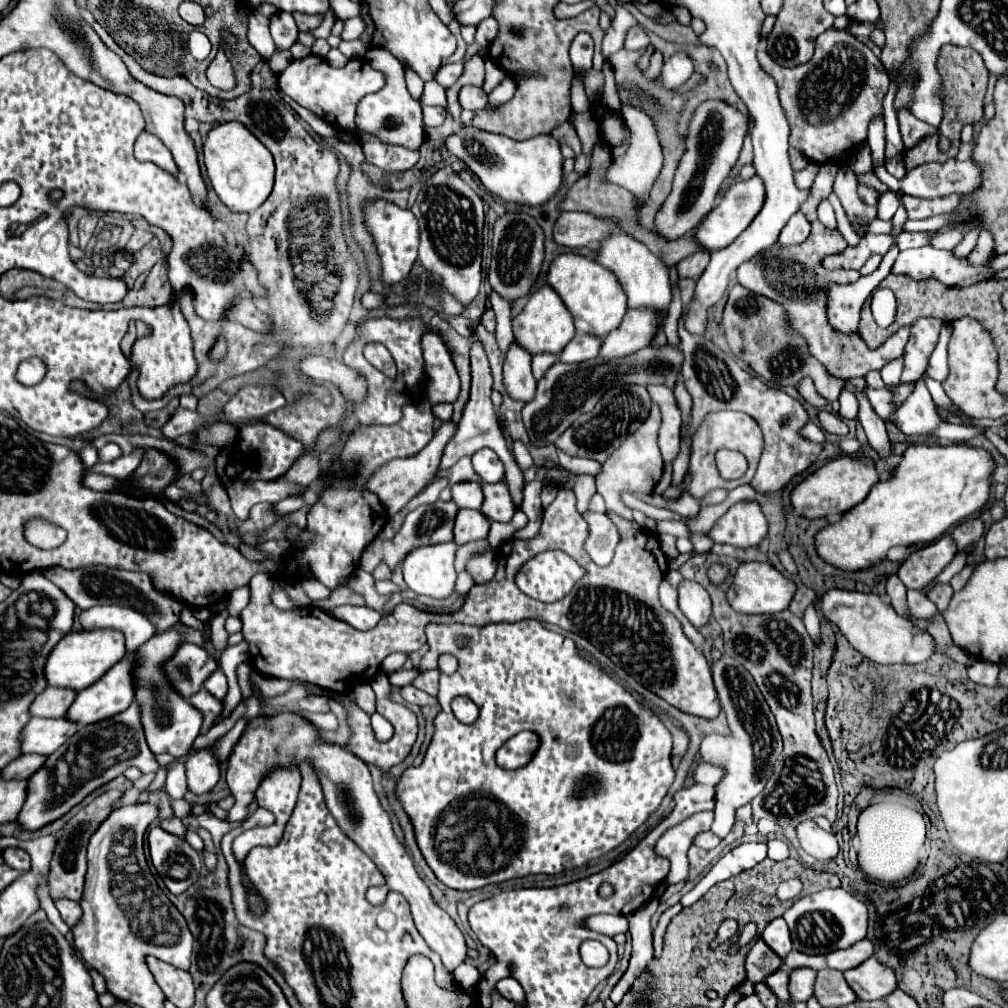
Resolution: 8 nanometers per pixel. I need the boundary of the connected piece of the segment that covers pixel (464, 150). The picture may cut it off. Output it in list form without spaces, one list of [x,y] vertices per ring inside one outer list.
[[[465,125],[447,139],[447,149],[461,159],[485,185],[485,189],[505,201],[523,205],[541,205],[549,201],[561,185],[563,155],[553,135],[537,135],[525,141],[513,141],[495,133],[485,133]]]

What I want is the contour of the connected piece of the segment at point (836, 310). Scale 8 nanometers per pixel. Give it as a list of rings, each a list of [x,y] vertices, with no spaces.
[[[893,247],[883,257],[877,271],[873,271],[871,275],[861,277],[855,285],[843,285],[843,287],[833,285],[833,289],[829,289],[827,313],[829,313],[831,325],[835,325],[837,331],[843,331],[843,333],[855,333],[857,331],[859,311],[861,311],[865,299],[891,273],[891,267],[893,267],[897,255],[899,255],[899,251],[897,251],[897,247]]]

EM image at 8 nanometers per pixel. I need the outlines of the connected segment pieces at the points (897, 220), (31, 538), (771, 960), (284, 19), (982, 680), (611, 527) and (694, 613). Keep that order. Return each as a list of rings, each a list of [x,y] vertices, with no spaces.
[[[897,192],[897,197],[899,199],[899,209],[897,209],[897,213],[895,213],[895,217],[893,217],[893,223],[895,223],[895,229],[893,229],[893,235],[899,235],[901,233],[901,227],[903,227],[903,223],[907,221],[907,213],[905,213],[905,207],[901,201],[901,192]]]
[[[35,518],[25,523],[25,539],[39,549],[55,549],[67,538],[67,532],[42,518]]]
[[[759,939],[759,941],[751,947],[751,951],[749,951],[749,955],[747,955],[747,965],[745,965],[745,967],[747,967],[747,979],[749,979],[751,983],[759,983],[759,981],[763,981],[767,975],[775,973],[781,965],[783,965],[783,959],[777,957],[777,955],[765,945],[763,939]]]
[[[275,13],[271,17],[271,37],[275,41],[275,51],[289,49],[297,39],[297,25],[291,13]]]
[[[977,661],[967,669],[967,673],[969,673],[969,679],[977,685],[989,685],[989,687],[997,685],[997,665]]]
[[[585,513],[585,521],[589,523],[587,549],[597,565],[607,565],[613,559],[613,549],[619,543],[619,529],[605,513]]]
[[[683,579],[677,587],[679,591],[679,609],[695,625],[701,627],[711,617],[711,599],[709,593],[695,581]]]

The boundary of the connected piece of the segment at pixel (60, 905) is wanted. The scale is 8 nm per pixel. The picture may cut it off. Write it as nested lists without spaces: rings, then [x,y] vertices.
[[[55,899],[55,907],[59,909],[63,921],[69,927],[75,925],[79,921],[79,917],[81,917],[81,907],[79,907],[77,901],[71,901],[71,899]]]

